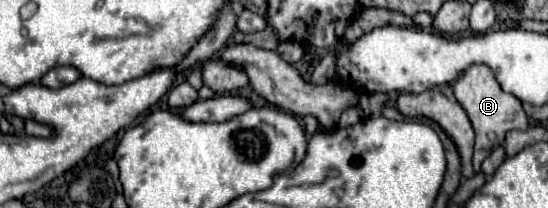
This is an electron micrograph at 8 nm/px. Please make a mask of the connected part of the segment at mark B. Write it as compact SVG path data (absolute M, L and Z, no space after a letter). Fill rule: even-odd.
M473 65L469 67L469 71L461 73L461 77L455 81L453 85L453 93L455 99L459 101L459 105L467 111L467 117L471 119L471 125L475 129L475 153L473 153L473 167L479 169L481 161L499 145L503 145L505 141L505 133L509 129L527 129L529 121L527 115L521 107L521 101L511 95L505 93L499 83L493 77L493 71L485 65Z

